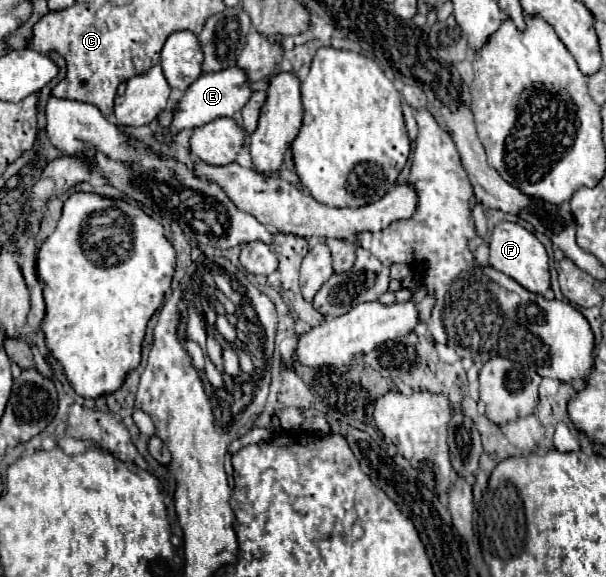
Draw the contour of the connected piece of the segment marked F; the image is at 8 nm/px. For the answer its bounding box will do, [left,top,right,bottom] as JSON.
[490,223,550,295]

